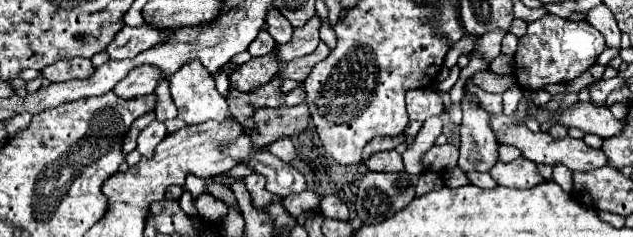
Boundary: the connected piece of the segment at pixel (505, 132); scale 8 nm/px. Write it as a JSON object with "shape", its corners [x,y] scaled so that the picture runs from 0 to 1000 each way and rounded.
{"shape":[[[779,485],[776,494],[776,544],[785,578],[785,603],[788,612],[807,612],[807,620],[817,620],[823,637],[823,654],[842,688],[864,688],[870,705],[877,705],[880,688],[893,696],[896,713],[902,713],[905,730],[912,722],[934,722],[934,713],[946,713],[953,696],[959,696],[959,662],[956,646],[946,629],[937,629],[930,612],[924,612],[921,586],[905,586],[899,570],[893,570],[889,586],[877,586],[874,570],[867,561],[839,561],[829,527],[817,527],[810,511],[810,494],[801,494],[801,485]]]}

